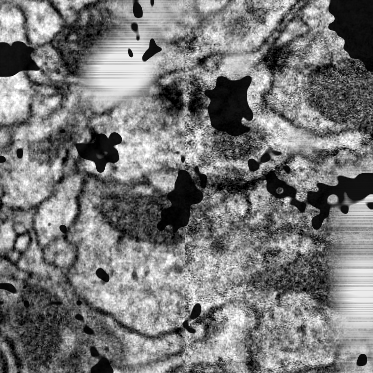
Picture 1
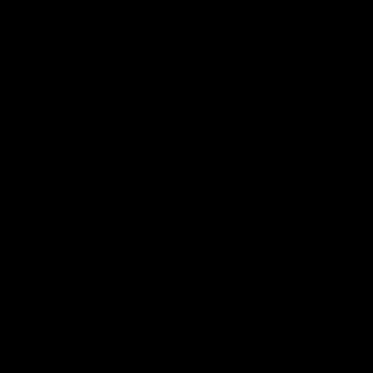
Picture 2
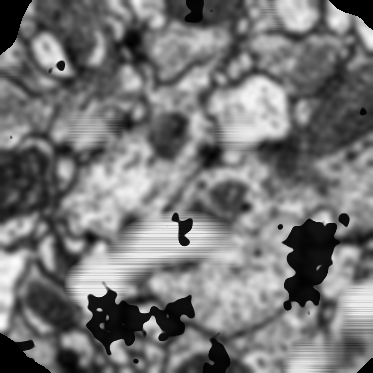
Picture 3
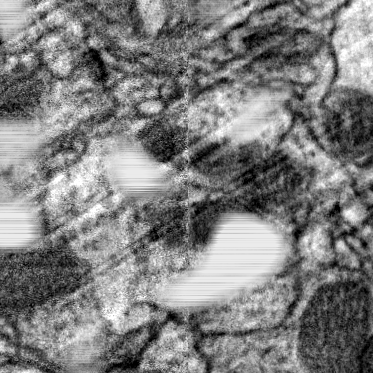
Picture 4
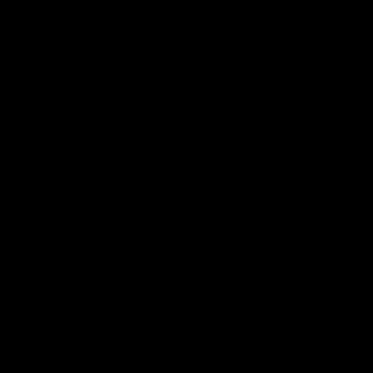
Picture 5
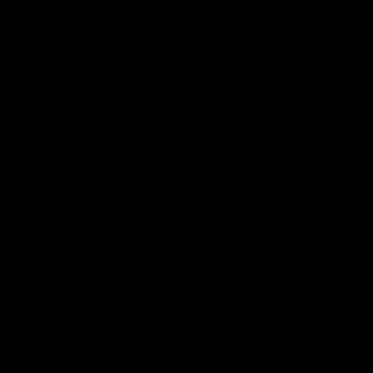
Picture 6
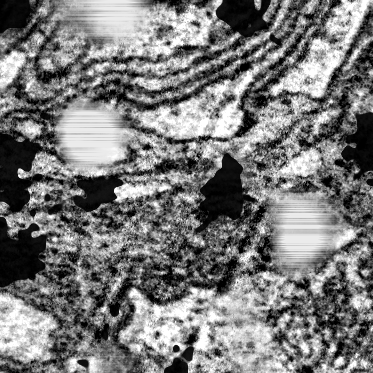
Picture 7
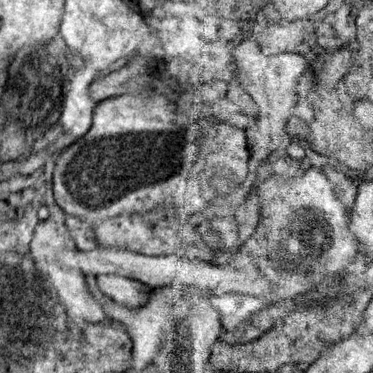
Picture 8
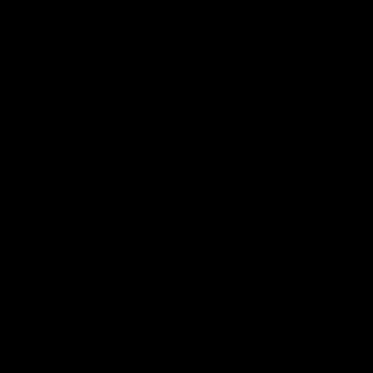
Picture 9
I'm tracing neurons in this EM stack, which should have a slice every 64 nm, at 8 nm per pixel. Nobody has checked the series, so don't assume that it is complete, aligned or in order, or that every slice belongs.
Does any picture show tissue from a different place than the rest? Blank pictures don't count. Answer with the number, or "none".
7

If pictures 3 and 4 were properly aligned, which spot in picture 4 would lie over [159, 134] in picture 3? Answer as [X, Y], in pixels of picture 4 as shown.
[158, 134]

